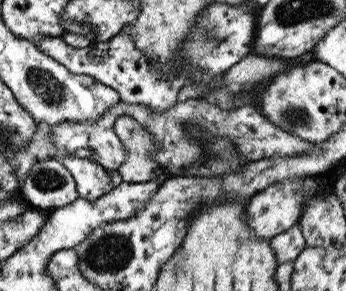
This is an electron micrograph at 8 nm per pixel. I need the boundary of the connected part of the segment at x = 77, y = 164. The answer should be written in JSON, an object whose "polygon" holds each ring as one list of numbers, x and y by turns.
{"polygon":[[60,154,55,159,62,162,73,175,80,198,93,202,113,190,109,172,99,163,70,154]]}

